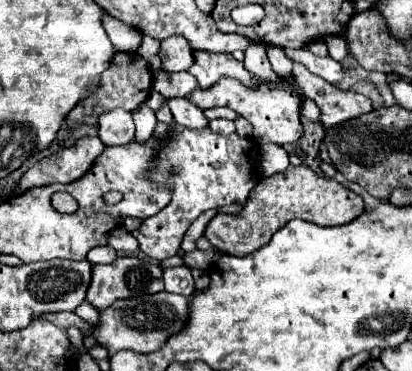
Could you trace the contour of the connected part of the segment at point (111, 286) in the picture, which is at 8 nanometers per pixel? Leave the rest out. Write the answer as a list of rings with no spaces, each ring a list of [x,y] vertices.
[[[118,257],[110,265],[94,265],[92,267],[92,283],[88,287],[86,301],[92,307],[96,307],[98,311],[104,311],[118,299],[130,299],[130,297],[136,297],[142,293],[160,293],[160,291],[164,291],[160,265],[142,261],[138,257]]]

